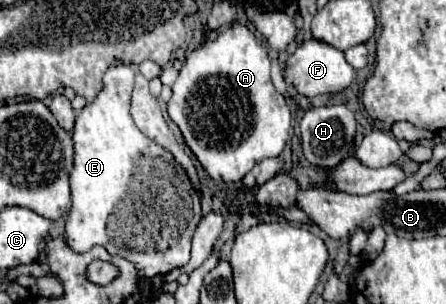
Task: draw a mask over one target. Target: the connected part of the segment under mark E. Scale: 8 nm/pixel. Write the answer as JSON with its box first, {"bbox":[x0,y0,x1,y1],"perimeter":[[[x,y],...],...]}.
{"bbox":[65,64,201,274],"perimeter":[[[119,64],[105,72],[103,90],[75,118],[73,128],[73,170],[71,170],[71,210],[65,224],[67,244],[75,252],[85,252],[95,244],[105,246],[111,254],[129,256],[145,274],[175,270],[191,258],[191,236],[201,220],[201,196],[191,184],[185,168],[169,150],[147,138],[131,118],[131,92],[135,86],[137,66]]]}

